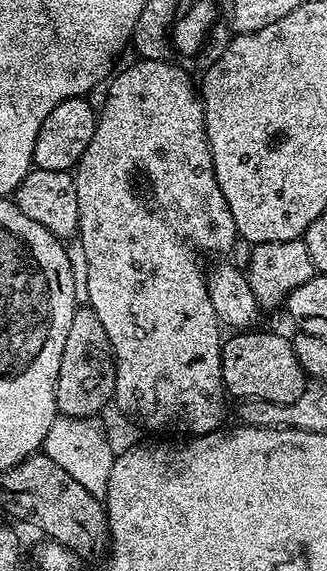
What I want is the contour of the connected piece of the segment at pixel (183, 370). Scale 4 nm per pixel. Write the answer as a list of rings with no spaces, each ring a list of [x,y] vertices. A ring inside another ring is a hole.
[[[135,60],[135,65],[127,67],[123,73],[115,72],[112,77],[111,90],[108,91],[108,99],[105,100],[104,107],[98,113],[98,122],[94,128],[92,135],[92,143],[88,143],[84,155],[80,155],[77,165],[74,166],[72,172],[74,174],[74,182],[76,183],[76,207],[78,208],[78,232],[77,236],[84,247],[84,252],[88,259],[88,307],[92,311],[96,311],[96,315],[100,318],[100,323],[104,327],[104,332],[108,335],[108,343],[112,343],[112,351],[114,352],[114,362],[116,363],[116,387],[114,388],[113,404],[118,405],[118,409],[126,417],[131,417],[138,425],[143,425],[146,429],[155,429],[158,435],[170,435],[166,433],[186,433],[190,437],[199,437],[205,433],[211,433],[217,429],[223,428],[224,421],[222,416],[226,413],[226,401],[228,402],[228,394],[222,383],[222,342],[224,340],[223,330],[220,328],[218,320],[218,312],[212,307],[212,299],[208,295],[208,287],[206,286],[206,273],[202,265],[198,262],[198,249],[202,253],[226,253],[233,247],[234,241],[239,240],[238,232],[236,231],[236,223],[232,223],[232,211],[228,211],[228,203],[224,199],[224,191],[220,191],[220,183],[216,183],[216,171],[212,163],[212,151],[208,143],[208,135],[206,134],[206,109],[202,106],[199,86],[181,69],[178,65],[170,65],[169,60],[164,61],[143,61]],[[138,169],[144,176],[150,180],[150,189],[154,192],[154,201],[158,204],[158,209],[162,212],[162,229],[138,229],[138,193],[134,190],[134,176],[137,175]]]

